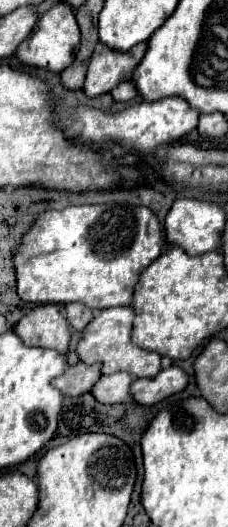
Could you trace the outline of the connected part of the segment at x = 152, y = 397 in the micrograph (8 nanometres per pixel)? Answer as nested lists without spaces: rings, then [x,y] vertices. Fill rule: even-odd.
[[[169,367],[159,371],[159,375],[151,377],[151,379],[135,379],[135,383],[131,385],[133,391],[133,399],[141,405],[155,405],[159,401],[163,401],[165,397],[171,397],[179,391],[183,391],[189,383],[187,373],[181,367]]]

